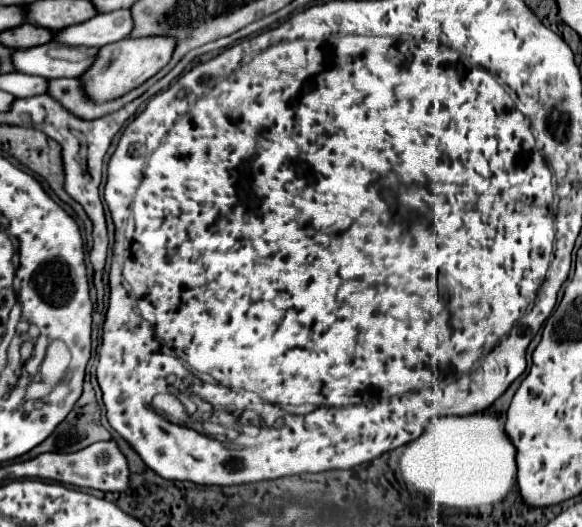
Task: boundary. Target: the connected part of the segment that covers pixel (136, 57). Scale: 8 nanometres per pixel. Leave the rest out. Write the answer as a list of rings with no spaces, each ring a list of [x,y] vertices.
[[[127,37],[125,41],[117,41],[101,47],[93,67],[81,77],[87,95],[95,103],[103,103],[115,99],[133,87],[145,83],[157,71],[161,71],[175,51],[175,37]]]

